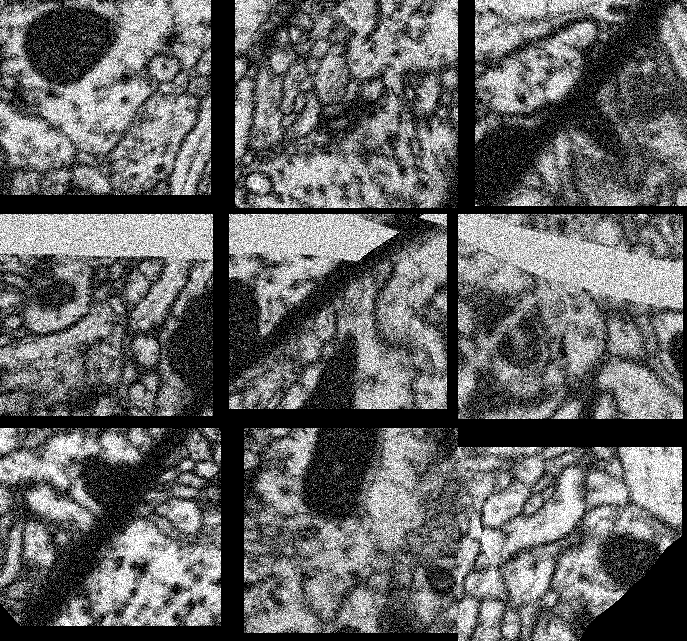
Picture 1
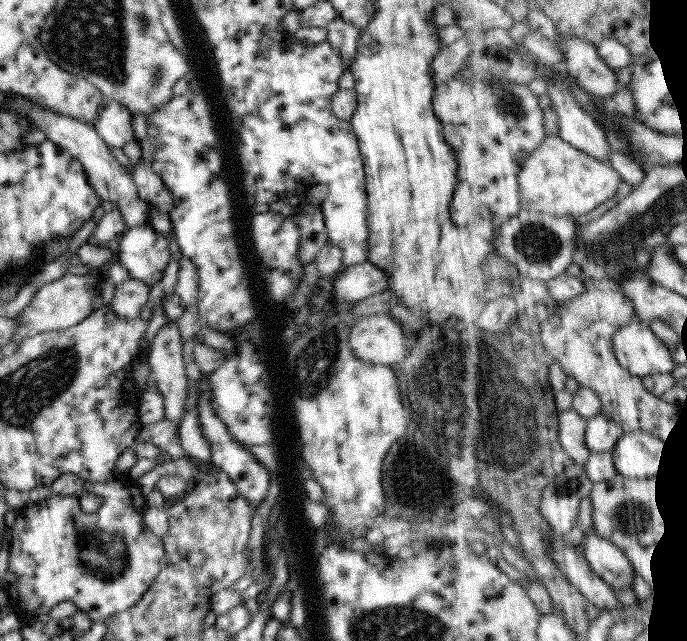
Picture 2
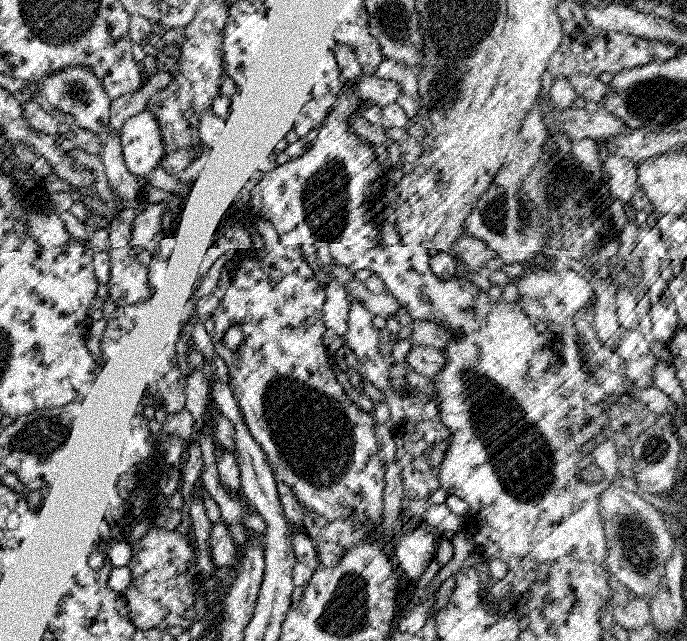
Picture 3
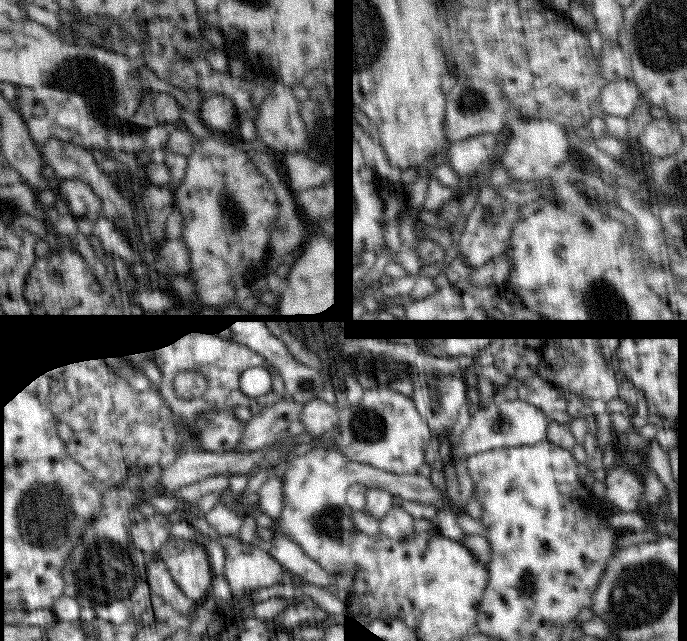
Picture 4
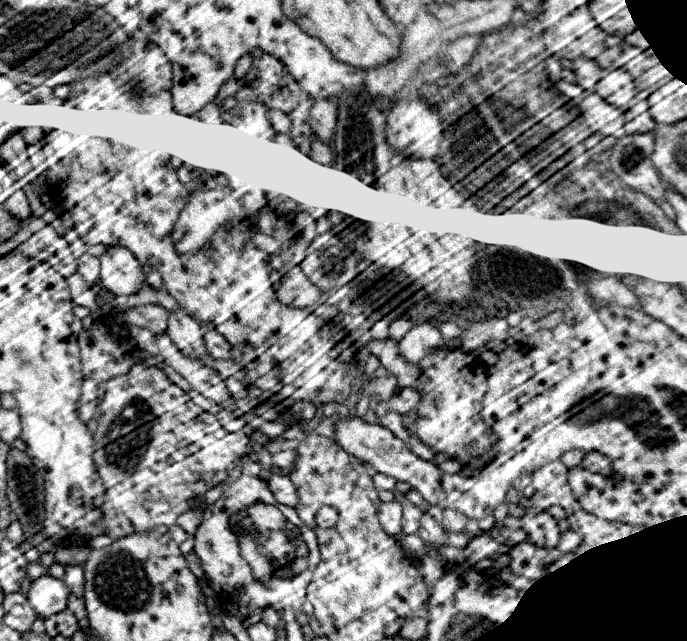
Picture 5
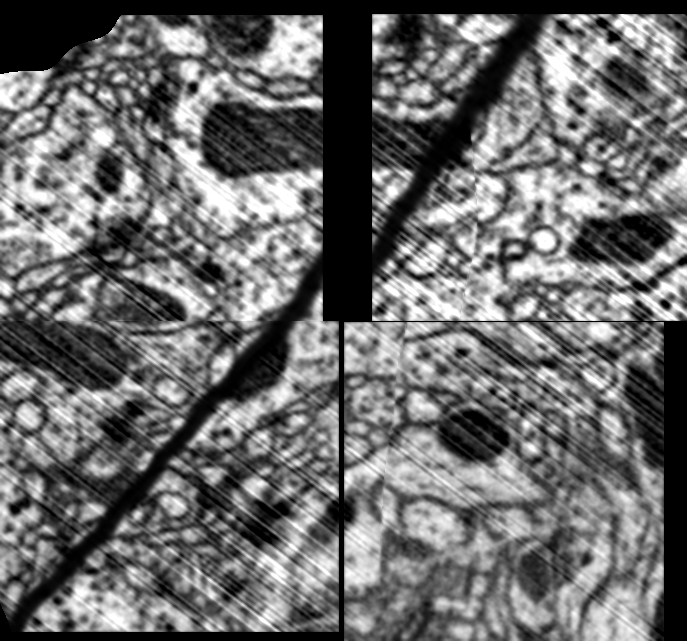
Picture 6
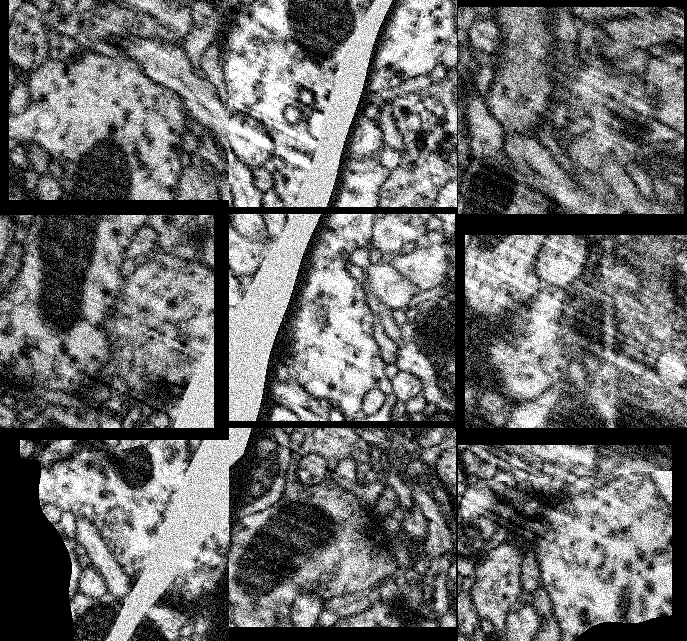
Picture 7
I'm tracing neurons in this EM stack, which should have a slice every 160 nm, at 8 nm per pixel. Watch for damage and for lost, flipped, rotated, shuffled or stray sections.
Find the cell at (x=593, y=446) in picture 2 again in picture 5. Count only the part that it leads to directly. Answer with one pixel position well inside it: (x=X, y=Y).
(x=617, y=86)

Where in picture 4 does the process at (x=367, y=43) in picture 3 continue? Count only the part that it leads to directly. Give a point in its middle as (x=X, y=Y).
(x=222, y=362)

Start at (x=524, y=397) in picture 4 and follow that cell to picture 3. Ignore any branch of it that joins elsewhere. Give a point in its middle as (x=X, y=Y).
(x=128, y=286)

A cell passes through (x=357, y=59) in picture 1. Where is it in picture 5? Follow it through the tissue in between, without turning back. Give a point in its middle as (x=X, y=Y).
(x=119, y=274)

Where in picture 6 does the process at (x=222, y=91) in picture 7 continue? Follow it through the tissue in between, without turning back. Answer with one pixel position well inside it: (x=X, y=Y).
(x=541, y=147)

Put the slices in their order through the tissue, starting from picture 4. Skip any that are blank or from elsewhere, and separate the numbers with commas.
4, 3, 1, 6, 7, 5, 2

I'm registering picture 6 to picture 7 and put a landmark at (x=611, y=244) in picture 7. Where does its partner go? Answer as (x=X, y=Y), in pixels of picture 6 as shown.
(x=450, y=559)

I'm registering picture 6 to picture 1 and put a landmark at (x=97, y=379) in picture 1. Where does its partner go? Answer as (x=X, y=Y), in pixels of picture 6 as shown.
(x=153, y=393)

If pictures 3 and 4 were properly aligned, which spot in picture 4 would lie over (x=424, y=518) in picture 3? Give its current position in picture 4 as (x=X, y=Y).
(x=204, y=88)

